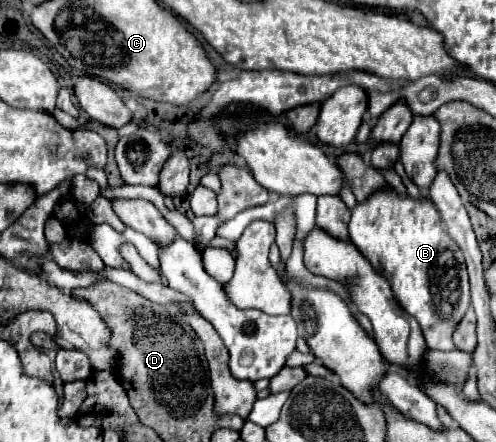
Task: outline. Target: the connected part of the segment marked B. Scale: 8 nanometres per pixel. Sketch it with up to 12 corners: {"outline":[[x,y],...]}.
{"outline":[[388,186],[348,230],[418,320],[454,350],[464,256],[434,204]]}

